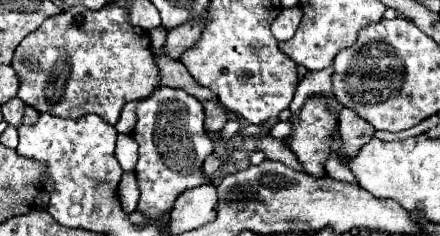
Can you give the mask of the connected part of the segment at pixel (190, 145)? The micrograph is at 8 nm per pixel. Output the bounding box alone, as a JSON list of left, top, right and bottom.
[132,86,214,220]

